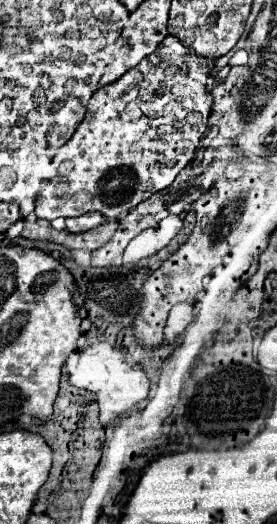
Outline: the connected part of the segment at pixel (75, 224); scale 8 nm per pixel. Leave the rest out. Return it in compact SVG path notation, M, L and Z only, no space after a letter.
M89 212L78 218L66 218L66 228L70 232L86 232L98 228L104 222L104 216L99 212Z

